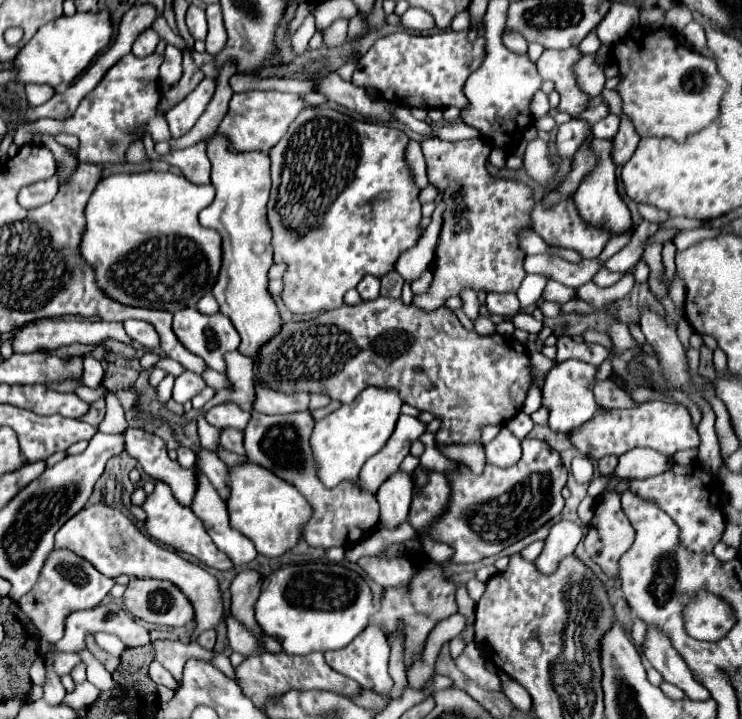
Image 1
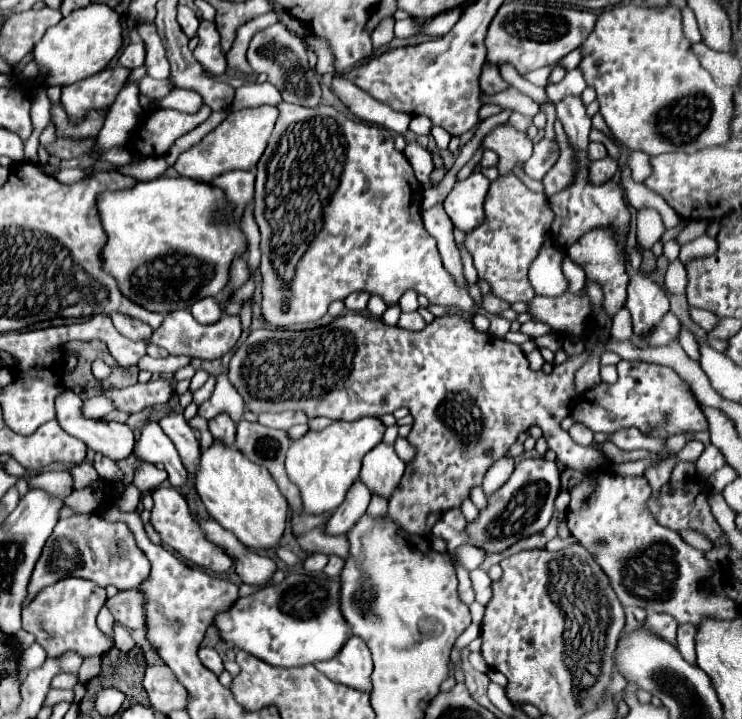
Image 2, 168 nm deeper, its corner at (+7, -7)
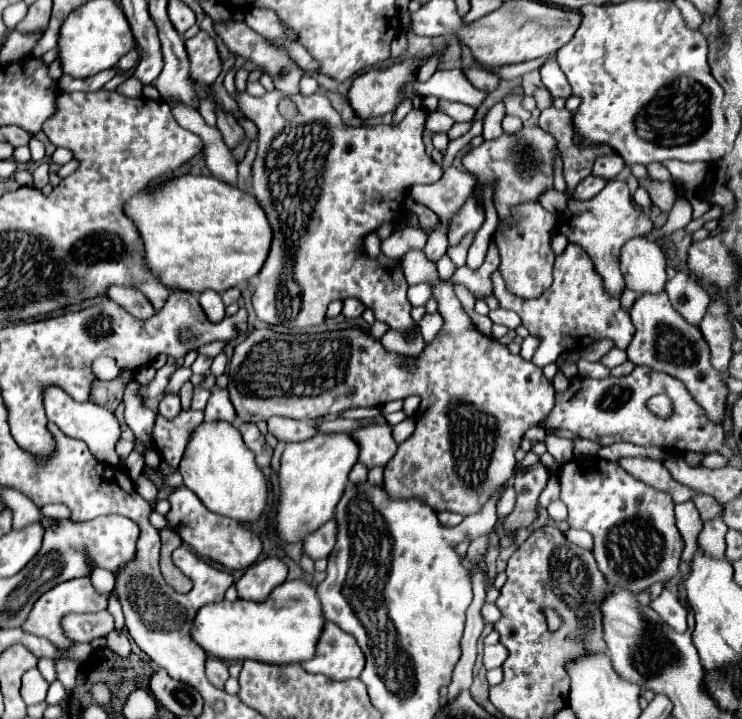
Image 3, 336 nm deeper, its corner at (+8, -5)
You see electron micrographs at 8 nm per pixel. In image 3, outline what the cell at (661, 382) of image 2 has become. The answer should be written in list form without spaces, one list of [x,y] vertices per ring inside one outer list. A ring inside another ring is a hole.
[[[636,366],[632,374],[604,380],[576,376],[564,392],[556,392],[556,404],[550,414],[538,424],[546,432],[564,428],[572,434],[592,440],[600,446],[614,442],[630,442],[636,446],[660,446],[666,452],[718,452],[724,446],[724,430],[720,424],[708,422],[702,406],[688,394],[686,386],[676,378],[650,370],[648,366]],[[668,394],[672,398],[674,414],[668,420],[650,414],[646,402],[650,396]]]

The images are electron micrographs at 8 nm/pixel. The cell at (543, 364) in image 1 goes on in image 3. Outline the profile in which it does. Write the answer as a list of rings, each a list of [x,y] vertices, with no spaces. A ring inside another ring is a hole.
[[[578,360],[576,362],[580,376],[588,376],[588,378],[608,378],[610,370],[602,364],[602,362],[588,362],[588,360]]]

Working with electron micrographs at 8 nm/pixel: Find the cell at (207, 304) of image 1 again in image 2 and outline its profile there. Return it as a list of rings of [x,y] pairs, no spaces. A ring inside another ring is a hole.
[[[203,298],[203,300],[199,300],[197,304],[191,306],[191,314],[201,324],[213,324],[221,318],[223,312],[219,308],[217,298]]]

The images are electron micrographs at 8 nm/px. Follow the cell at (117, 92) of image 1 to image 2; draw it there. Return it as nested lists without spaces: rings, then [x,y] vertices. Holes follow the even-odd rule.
[[[113,66],[81,82],[65,86],[61,100],[69,120],[73,124],[79,124],[87,118],[91,110],[107,110],[115,102],[119,88],[127,84],[129,76],[131,70],[123,66]]]

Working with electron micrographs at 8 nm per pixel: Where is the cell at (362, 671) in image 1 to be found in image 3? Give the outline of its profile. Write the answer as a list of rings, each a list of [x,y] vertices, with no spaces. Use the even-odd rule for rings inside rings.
[[[326,622],[316,644],[316,654],[302,668],[312,674],[324,674],[332,680],[358,678],[364,668],[364,654],[350,634],[340,630],[336,624]]]

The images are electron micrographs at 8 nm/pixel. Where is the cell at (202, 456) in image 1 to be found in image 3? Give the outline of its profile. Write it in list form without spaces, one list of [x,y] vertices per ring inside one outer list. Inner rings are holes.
[[[164,394],[158,412],[166,418],[174,418],[180,412],[180,396],[178,394]]]

